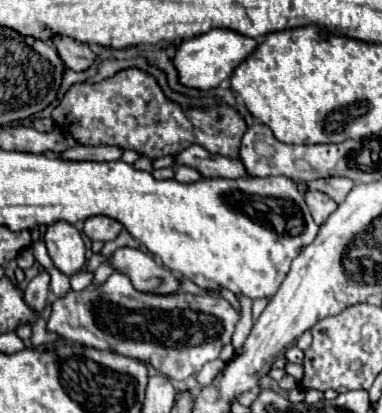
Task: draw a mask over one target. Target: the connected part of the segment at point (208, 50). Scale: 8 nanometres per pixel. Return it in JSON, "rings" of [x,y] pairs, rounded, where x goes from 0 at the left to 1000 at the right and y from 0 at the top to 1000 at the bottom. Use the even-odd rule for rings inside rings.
{"rings":[[[552,70],[547,80],[531,80],[521,90],[505,90],[495,99],[484,99],[458,138],[453,138],[453,157],[463,167],[469,182],[469,201],[500,215],[521,215],[521,220],[547,220],[579,206],[579,196],[599,191],[610,167],[673,114],[668,94],[636,90],[605,70]]]}

